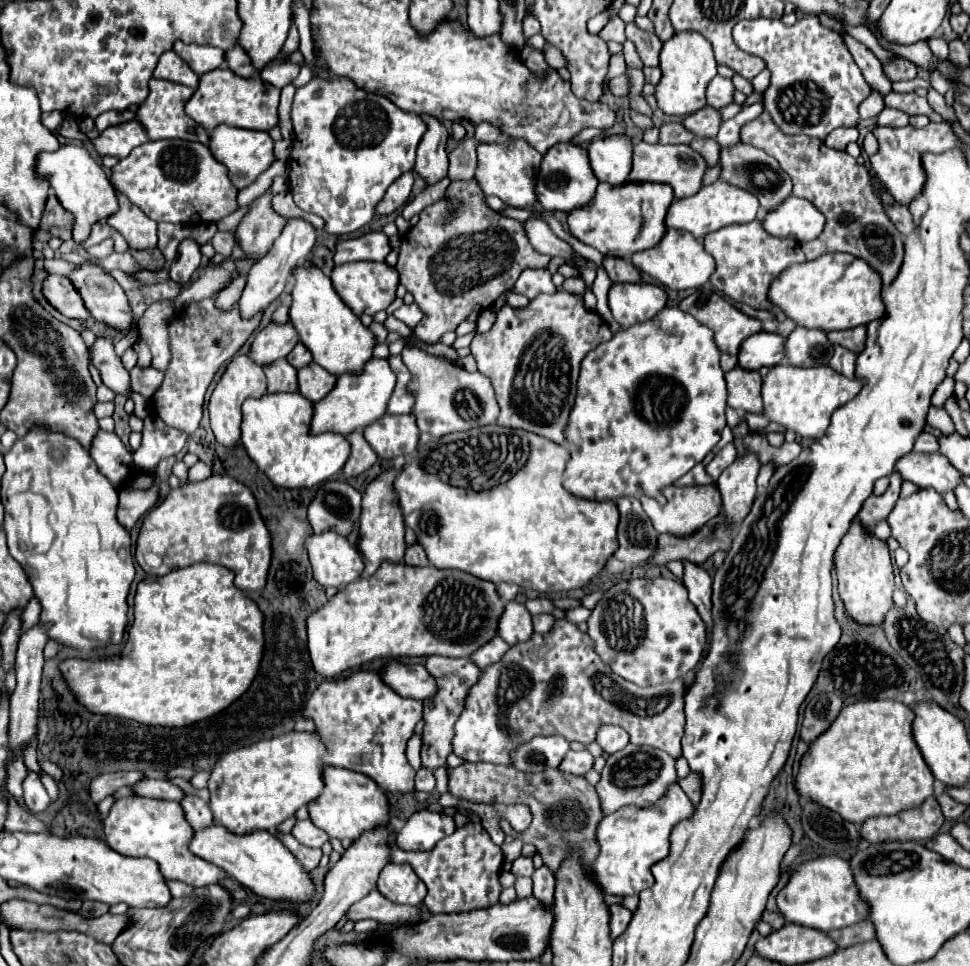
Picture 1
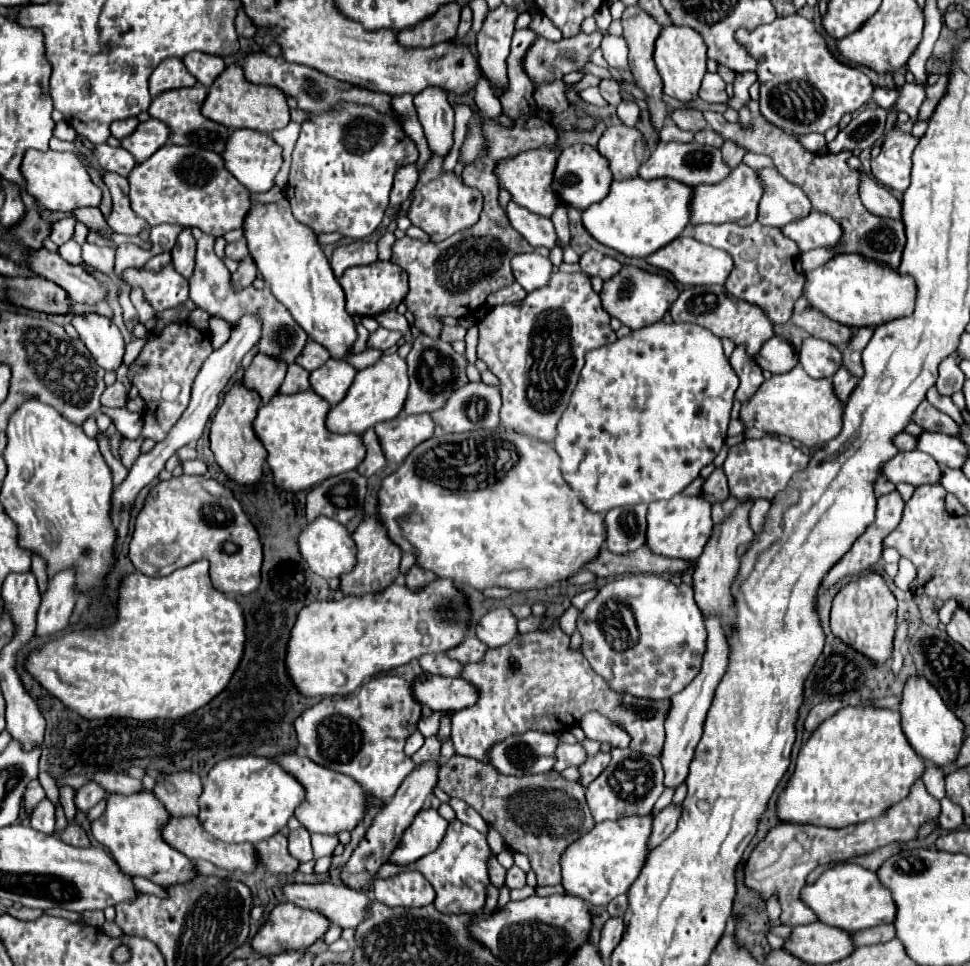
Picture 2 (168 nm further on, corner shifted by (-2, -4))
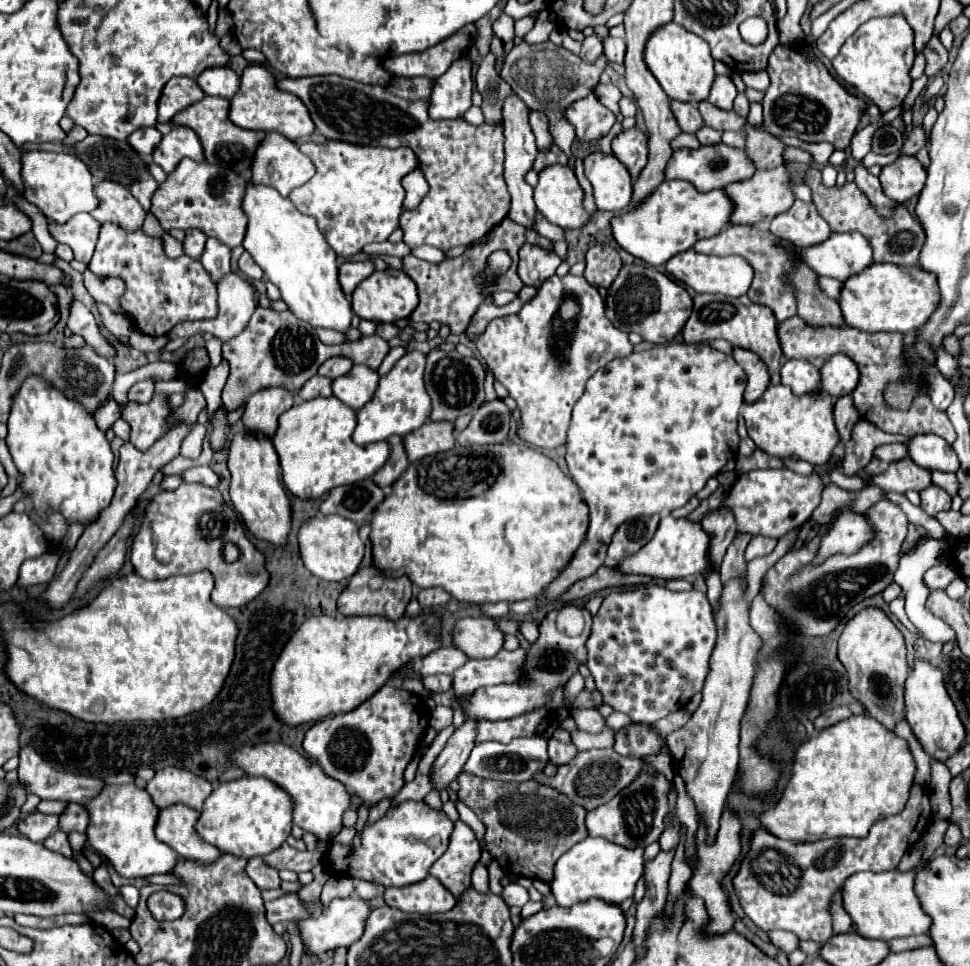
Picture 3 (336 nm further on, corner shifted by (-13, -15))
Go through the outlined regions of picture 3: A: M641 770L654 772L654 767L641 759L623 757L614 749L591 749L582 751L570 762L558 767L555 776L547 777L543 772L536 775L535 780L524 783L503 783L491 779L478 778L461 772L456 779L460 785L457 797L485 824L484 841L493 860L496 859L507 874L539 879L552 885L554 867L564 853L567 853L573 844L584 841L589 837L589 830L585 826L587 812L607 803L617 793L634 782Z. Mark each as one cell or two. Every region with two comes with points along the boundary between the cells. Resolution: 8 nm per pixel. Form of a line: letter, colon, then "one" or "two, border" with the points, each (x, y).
A: two, border (533, 780), (543, 782), (566, 794), (574, 802), (580, 804), (586, 812)

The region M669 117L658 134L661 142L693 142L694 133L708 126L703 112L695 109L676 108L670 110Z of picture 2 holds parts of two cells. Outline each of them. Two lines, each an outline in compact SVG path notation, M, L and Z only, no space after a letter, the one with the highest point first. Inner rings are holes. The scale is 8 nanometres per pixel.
M676 108L670 110L669 117L675 122L676 127L680 128L680 130L695 133L708 126L704 119L703 112L695 109Z
M670 118L661 128L657 140L661 142L693 142L694 133L690 131L680 130L680 128L676 127L675 122Z

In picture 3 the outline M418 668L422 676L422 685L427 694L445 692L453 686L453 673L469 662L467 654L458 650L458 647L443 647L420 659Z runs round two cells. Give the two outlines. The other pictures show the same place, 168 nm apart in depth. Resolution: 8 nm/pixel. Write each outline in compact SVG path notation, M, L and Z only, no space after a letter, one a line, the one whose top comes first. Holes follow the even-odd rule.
M443 647L420 659L418 668L421 676L446 674L453 676L454 671L469 662L467 654L458 650L458 647Z
M435 674L422 676L422 685L425 686L427 694L445 692L453 686L453 676L446 674Z

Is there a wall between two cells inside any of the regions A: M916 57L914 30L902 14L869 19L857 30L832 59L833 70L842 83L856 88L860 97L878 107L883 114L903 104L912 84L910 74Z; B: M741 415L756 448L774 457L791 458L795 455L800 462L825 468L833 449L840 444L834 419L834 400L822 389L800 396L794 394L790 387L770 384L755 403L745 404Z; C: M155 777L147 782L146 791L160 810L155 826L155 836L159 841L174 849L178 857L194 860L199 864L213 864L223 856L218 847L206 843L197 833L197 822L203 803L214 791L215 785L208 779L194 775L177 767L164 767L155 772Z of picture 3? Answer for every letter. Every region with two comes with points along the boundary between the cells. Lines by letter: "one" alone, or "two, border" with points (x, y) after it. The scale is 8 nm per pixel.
A: one
B: one
C: two, border (159, 809), (174, 803), (180, 803), (191, 806), (199, 812)

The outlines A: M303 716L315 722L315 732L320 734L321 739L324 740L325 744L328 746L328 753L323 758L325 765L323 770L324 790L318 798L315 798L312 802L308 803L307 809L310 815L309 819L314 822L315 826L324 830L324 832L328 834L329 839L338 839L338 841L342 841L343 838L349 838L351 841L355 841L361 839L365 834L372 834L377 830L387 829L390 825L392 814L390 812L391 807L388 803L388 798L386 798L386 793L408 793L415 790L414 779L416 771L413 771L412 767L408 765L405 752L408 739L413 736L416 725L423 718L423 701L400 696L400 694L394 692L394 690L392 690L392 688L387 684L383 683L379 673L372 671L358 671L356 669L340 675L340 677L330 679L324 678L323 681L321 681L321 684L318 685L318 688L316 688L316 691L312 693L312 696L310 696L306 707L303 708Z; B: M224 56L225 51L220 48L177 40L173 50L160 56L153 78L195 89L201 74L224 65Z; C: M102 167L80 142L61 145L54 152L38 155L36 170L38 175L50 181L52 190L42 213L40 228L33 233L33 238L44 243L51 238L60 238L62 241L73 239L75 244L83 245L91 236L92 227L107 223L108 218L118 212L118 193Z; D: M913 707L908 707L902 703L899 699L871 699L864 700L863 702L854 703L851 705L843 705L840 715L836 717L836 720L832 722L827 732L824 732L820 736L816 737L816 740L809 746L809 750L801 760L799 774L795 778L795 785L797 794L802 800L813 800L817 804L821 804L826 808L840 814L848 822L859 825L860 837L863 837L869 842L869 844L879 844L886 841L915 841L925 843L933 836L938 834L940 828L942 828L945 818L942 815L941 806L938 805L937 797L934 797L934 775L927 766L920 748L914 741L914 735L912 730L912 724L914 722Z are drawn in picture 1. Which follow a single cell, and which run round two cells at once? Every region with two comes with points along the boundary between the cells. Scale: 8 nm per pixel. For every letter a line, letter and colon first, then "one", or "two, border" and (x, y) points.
A: two, border (325, 765), (334, 765), (364, 773), (385, 793)
B: two, border (172, 51), (186, 63), (198, 77)
C: two, border (52, 189), (59, 203), (72, 215), (73, 238)
D: two, border (933, 797), (929, 796), (918, 807), (911, 807), (891, 815), (869, 817), (860, 826)

